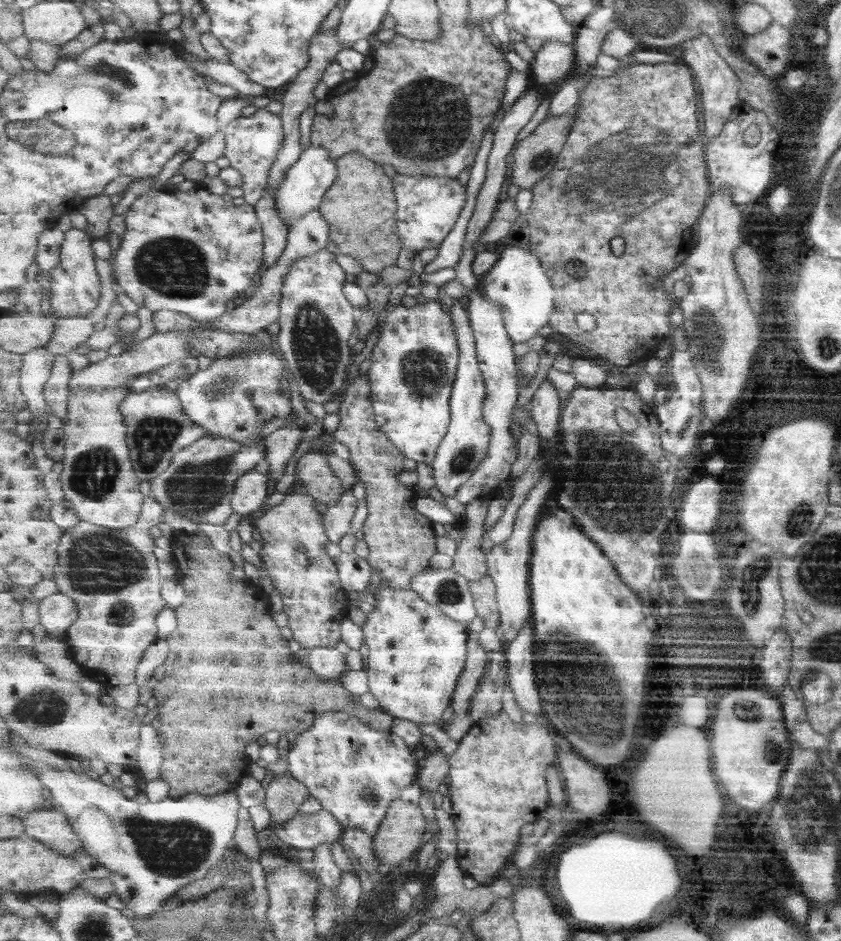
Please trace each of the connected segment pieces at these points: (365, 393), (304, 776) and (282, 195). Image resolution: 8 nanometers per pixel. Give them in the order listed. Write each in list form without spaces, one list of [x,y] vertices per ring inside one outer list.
[[[368,372],[357,375],[352,380],[352,383],[343,392],[342,398],[339,399],[340,425],[331,437],[349,447],[351,453],[350,463],[356,470],[358,480],[364,484],[368,514],[361,530],[370,550],[367,558],[369,564],[378,571],[381,580],[383,578],[388,580],[386,586],[411,590],[413,577],[427,570],[431,564],[431,559],[437,553],[437,544],[435,544],[437,532],[435,531],[435,524],[415,508],[416,491],[399,481],[397,474],[404,471],[404,454],[379,428],[374,405],[371,402],[371,393]]]
[[[343,711],[324,712],[319,715],[313,727],[297,734],[285,756],[288,761],[287,770],[307,786],[310,796],[323,803],[322,808],[332,812],[345,828],[360,828],[367,834],[379,832],[391,804],[395,804],[395,801],[403,796],[403,792],[411,788],[411,784],[416,784],[416,778],[419,779],[420,770],[423,768],[422,761],[415,758],[412,744],[407,744],[401,735],[393,734],[392,730],[376,731],[360,718]]]
[[[310,146],[304,150],[298,163],[287,172],[287,180],[283,188],[278,191],[276,198],[276,208],[279,212],[279,218],[284,223],[299,221],[302,217],[311,213],[313,209],[319,209],[335,180],[339,176],[339,166],[337,160],[331,159],[331,153],[325,147]]]

